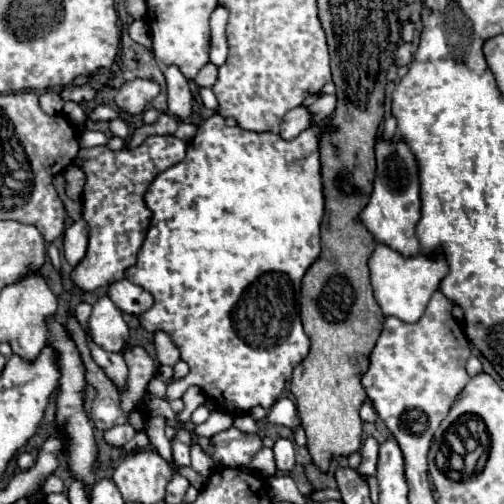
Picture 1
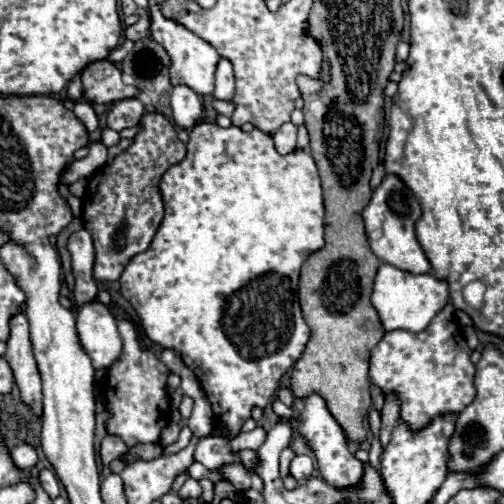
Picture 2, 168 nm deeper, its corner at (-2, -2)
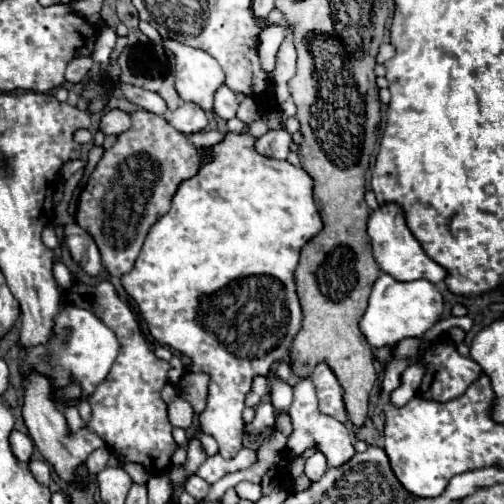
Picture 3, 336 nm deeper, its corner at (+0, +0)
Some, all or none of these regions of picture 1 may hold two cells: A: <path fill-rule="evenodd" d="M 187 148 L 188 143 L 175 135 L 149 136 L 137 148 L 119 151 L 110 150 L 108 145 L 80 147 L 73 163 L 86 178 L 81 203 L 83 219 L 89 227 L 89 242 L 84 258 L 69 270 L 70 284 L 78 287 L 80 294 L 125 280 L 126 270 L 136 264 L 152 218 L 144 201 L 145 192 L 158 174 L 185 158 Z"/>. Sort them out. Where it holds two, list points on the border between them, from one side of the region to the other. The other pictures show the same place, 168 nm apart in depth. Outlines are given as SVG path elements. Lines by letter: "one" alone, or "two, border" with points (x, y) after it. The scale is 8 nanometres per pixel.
A: one

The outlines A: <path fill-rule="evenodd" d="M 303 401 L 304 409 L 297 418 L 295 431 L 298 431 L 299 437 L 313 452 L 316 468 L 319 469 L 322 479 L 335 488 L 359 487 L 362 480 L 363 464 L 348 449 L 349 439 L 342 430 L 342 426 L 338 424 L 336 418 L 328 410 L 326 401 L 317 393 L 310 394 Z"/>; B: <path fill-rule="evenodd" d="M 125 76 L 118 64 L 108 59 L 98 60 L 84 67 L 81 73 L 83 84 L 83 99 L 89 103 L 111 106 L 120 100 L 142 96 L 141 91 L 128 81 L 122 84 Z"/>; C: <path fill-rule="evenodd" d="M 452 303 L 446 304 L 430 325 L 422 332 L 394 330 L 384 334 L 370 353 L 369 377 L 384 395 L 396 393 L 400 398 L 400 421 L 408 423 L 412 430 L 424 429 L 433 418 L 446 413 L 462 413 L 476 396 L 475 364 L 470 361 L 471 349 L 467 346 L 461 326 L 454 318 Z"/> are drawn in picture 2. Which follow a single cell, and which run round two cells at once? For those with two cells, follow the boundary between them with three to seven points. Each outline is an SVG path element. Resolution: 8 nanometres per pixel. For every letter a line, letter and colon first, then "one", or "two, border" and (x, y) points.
A: one
B: one
C: one

